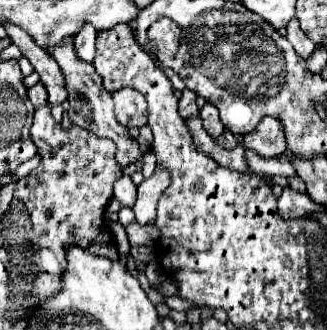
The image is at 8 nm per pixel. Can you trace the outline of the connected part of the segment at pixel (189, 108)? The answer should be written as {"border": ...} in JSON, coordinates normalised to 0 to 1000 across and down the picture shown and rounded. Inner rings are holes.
{"border":[[[578,270],[560,276],[560,288],[554,288],[554,300],[547,300],[547,342],[554,342],[566,361],[584,355],[584,348],[596,348],[596,342],[609,336],[596,300],[602,300],[602,288],[596,288],[590,276],[578,276]]]}

